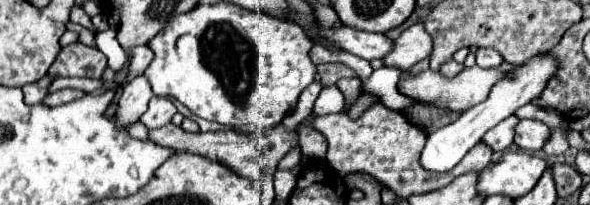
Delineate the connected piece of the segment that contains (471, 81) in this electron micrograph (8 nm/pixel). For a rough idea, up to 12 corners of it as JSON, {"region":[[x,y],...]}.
{"region":[[475,65],[453,79],[427,69],[403,71],[399,93],[465,111],[485,101],[497,69]]}

